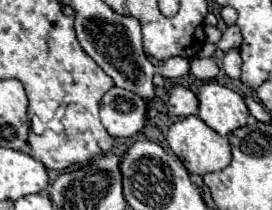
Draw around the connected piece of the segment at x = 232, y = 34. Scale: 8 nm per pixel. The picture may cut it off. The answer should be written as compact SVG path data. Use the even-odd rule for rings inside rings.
M232 24L232 26L226 28L222 40L218 42L218 48L226 52L226 50L230 50L230 48L238 48L240 44L242 44L242 32L240 32L240 28L238 28L236 24Z

